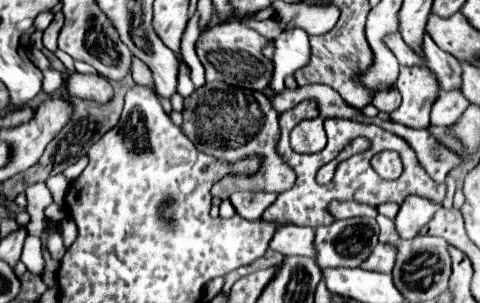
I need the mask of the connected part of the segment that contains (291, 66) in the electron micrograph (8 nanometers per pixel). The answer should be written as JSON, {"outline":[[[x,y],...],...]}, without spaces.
{"outline":[[[302,28],[284,30],[280,40],[276,38],[276,54],[274,54],[274,80],[270,87],[274,93],[281,92],[284,78],[294,74],[298,68],[310,62],[310,34]]]}

